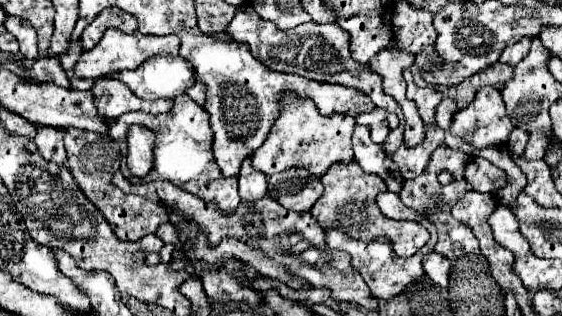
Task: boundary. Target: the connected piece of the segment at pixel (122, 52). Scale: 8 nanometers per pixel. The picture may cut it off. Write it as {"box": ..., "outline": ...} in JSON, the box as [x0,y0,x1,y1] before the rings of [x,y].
{"box":[73,28,179,78],"outline":[[[107,28],[97,46],[81,52],[81,56],[73,68],[73,74],[79,78],[99,78],[99,76],[107,76],[109,72],[135,70],[141,62],[145,62],[151,56],[177,54],[177,52],[179,52],[179,36],[175,36],[175,34],[167,34],[167,36],[153,36],[153,34],[141,34],[141,32],[123,34],[121,30]]]}

